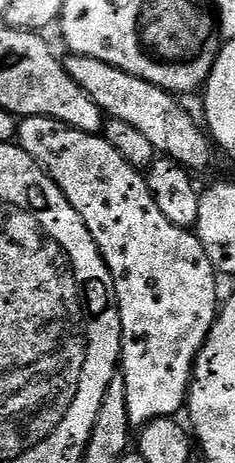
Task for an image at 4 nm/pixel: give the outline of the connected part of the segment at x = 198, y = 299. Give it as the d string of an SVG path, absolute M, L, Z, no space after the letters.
M24 117L20 120L17 128L16 142L45 170L46 175L53 180L53 184L65 194L69 204L81 214L81 220L87 225L87 229L91 233L91 237L113 278L115 293L117 294L117 308L121 314L119 374L124 377L127 385L127 415L130 428L140 429L156 419L168 419L176 416L178 414L176 411L180 407L182 410L186 406L189 398L189 384L193 382L193 365L197 362L197 355L203 349L203 345L207 341L219 314L219 299L217 303L219 276L214 271L203 245L197 240L196 234L192 230L171 225L171 221L167 221L167 217L163 217L163 209L159 209L159 205L155 205L155 197L149 188L148 178L138 168L131 166L123 157L123 153L116 151L101 135L83 133L79 129L51 117Z

